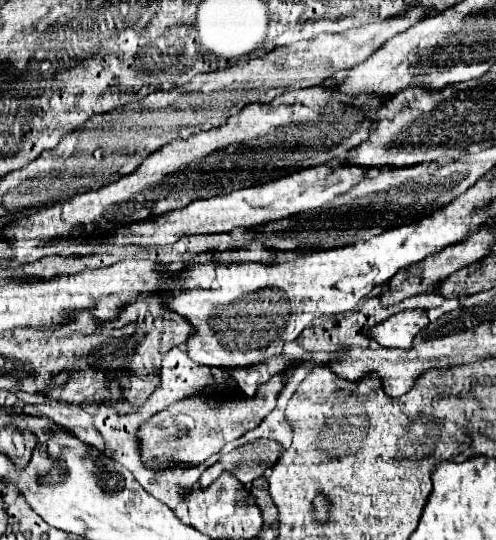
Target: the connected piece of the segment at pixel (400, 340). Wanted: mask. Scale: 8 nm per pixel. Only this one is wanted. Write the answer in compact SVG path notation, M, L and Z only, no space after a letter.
M423 309L399 311L387 317L383 323L373 325L367 331L367 339L377 341L381 347L397 347L409 349L415 333L419 333L427 325L427 315Z

